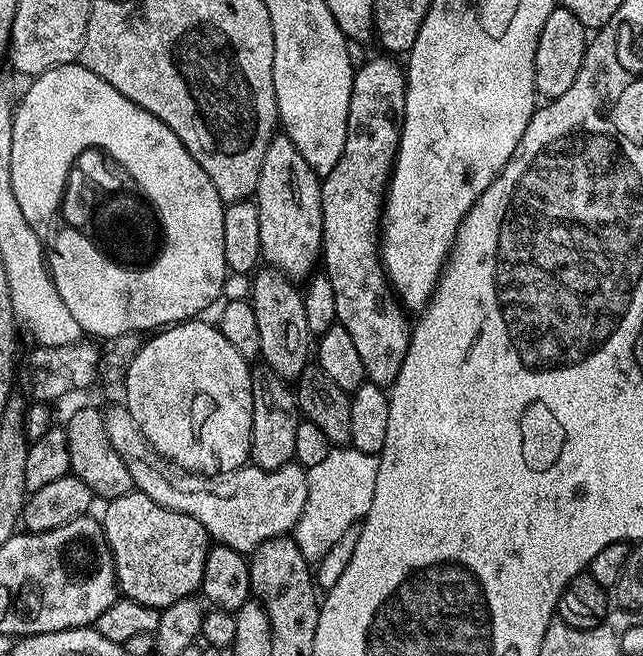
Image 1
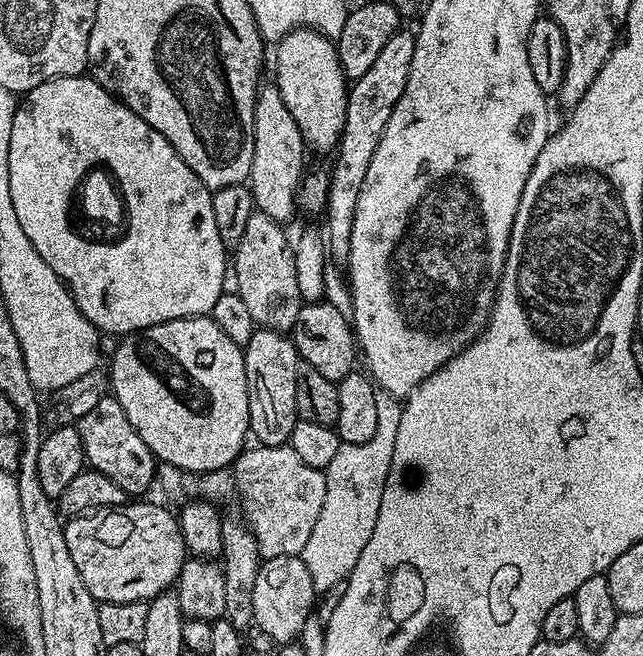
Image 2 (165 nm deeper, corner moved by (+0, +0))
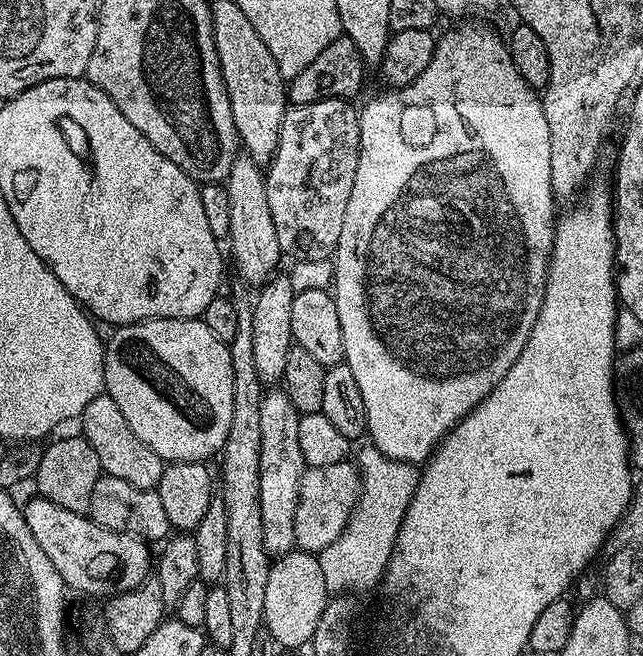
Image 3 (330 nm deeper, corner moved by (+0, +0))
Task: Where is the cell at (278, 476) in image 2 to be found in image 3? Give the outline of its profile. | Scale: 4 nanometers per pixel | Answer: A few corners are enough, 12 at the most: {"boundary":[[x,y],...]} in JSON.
{"boundary":[[355,463],[305,467],[296,548],[319,554],[360,498]]}

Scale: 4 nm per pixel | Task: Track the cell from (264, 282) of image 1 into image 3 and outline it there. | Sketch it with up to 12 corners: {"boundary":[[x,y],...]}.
{"boundary":[[247,154],[230,166],[232,256],[245,285],[282,261],[265,169]]}

